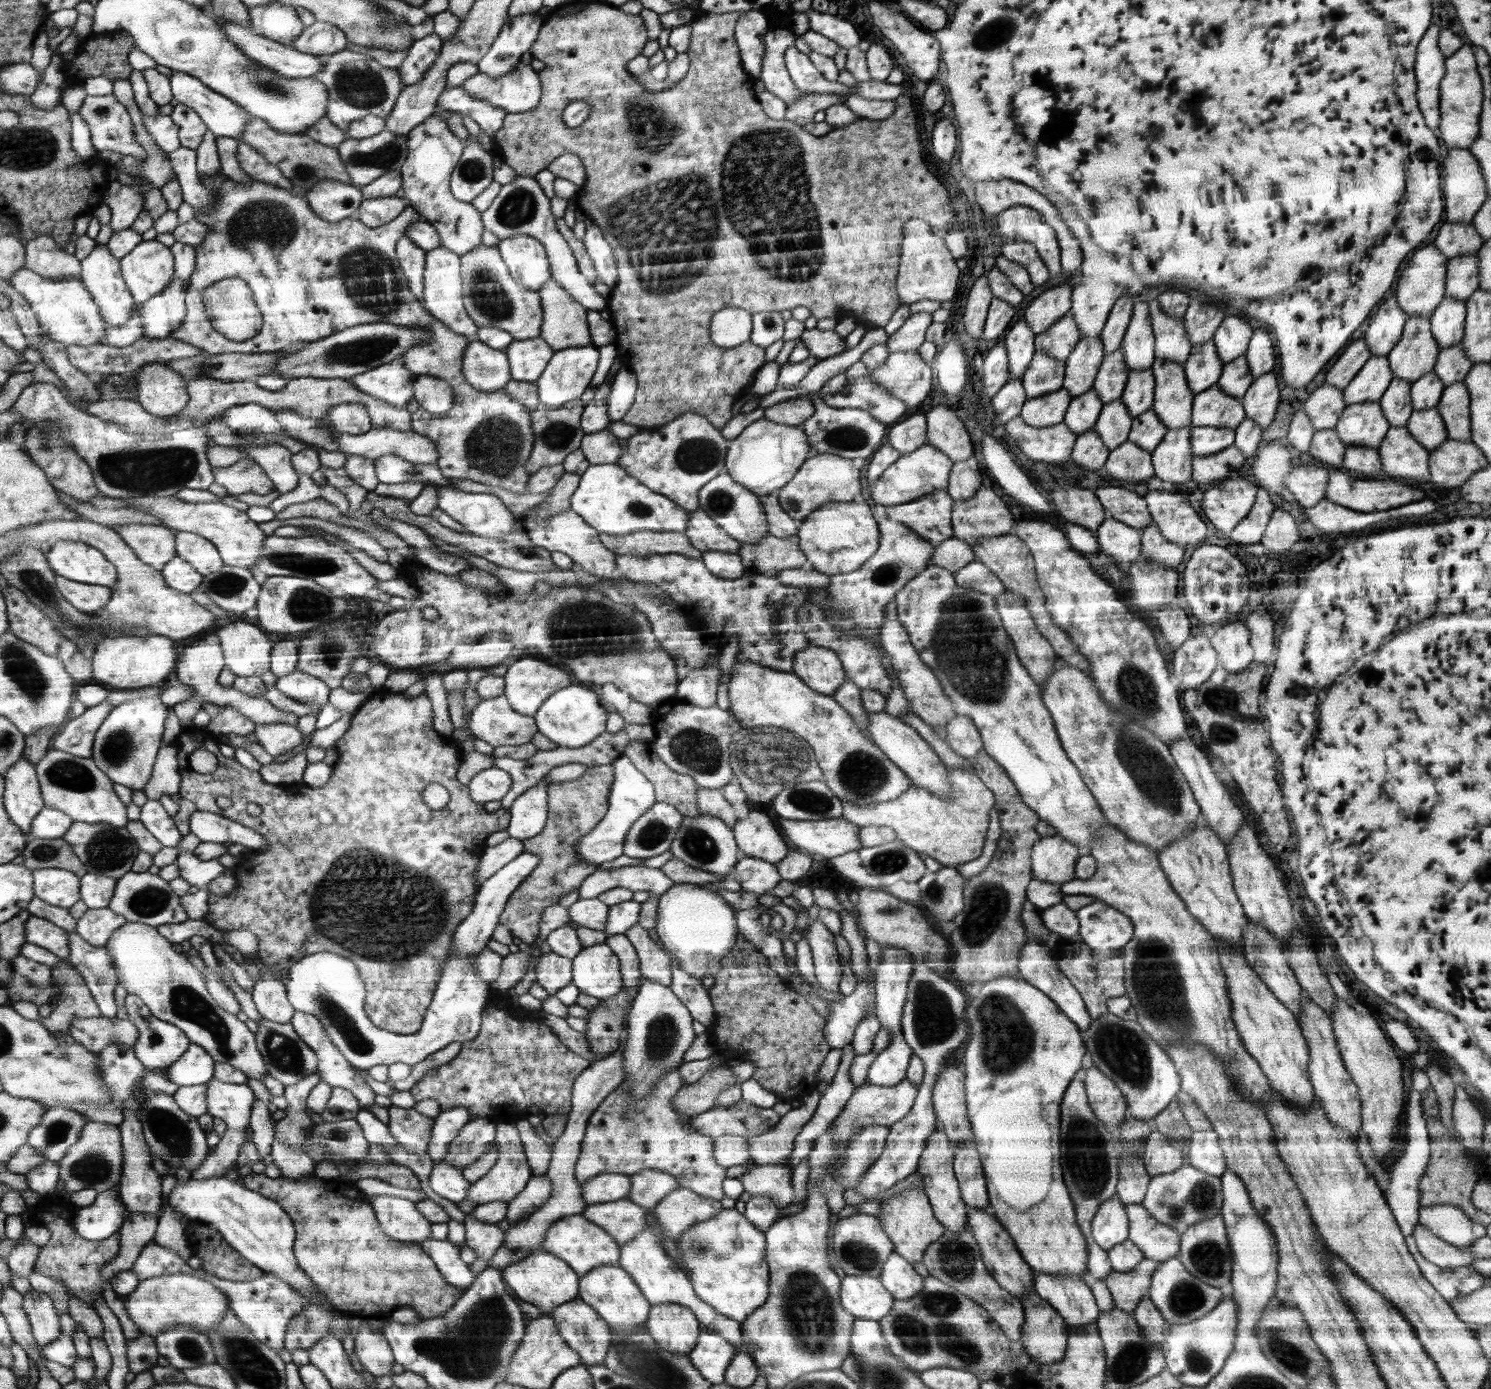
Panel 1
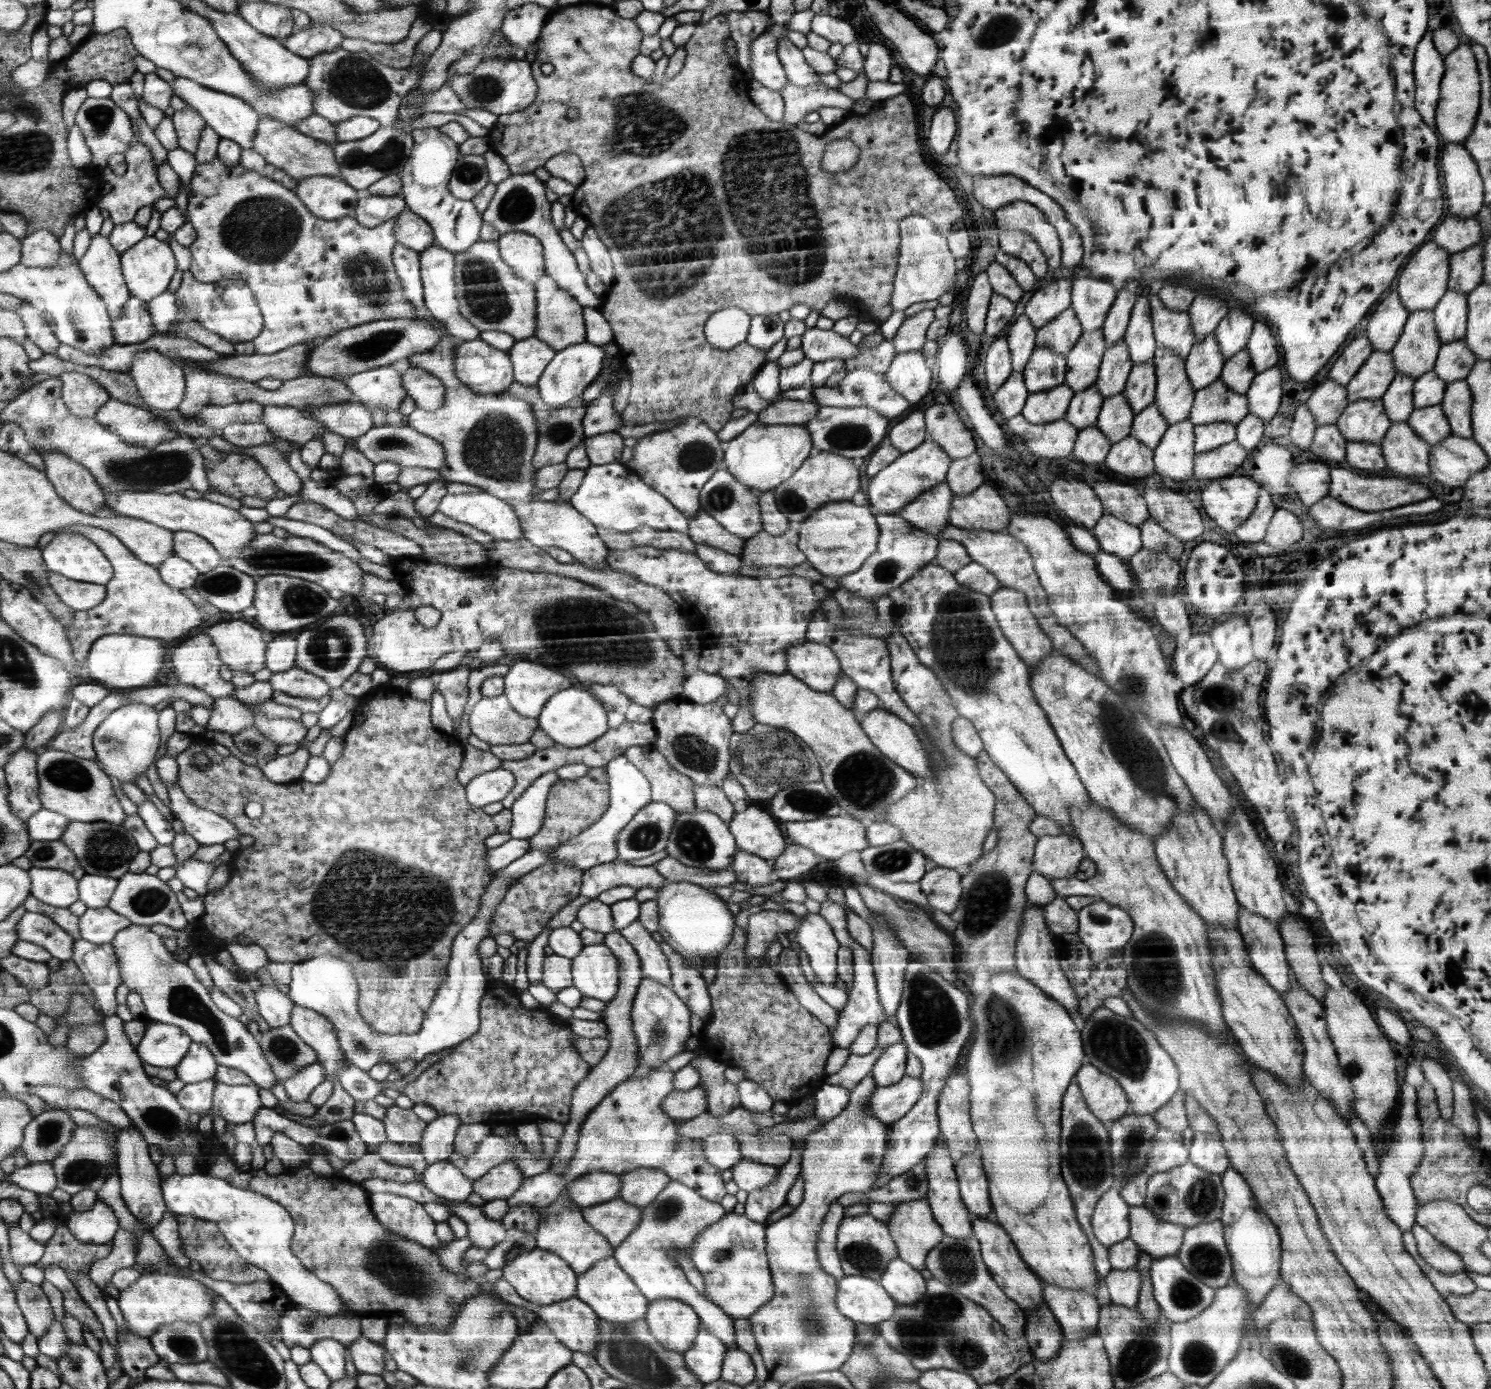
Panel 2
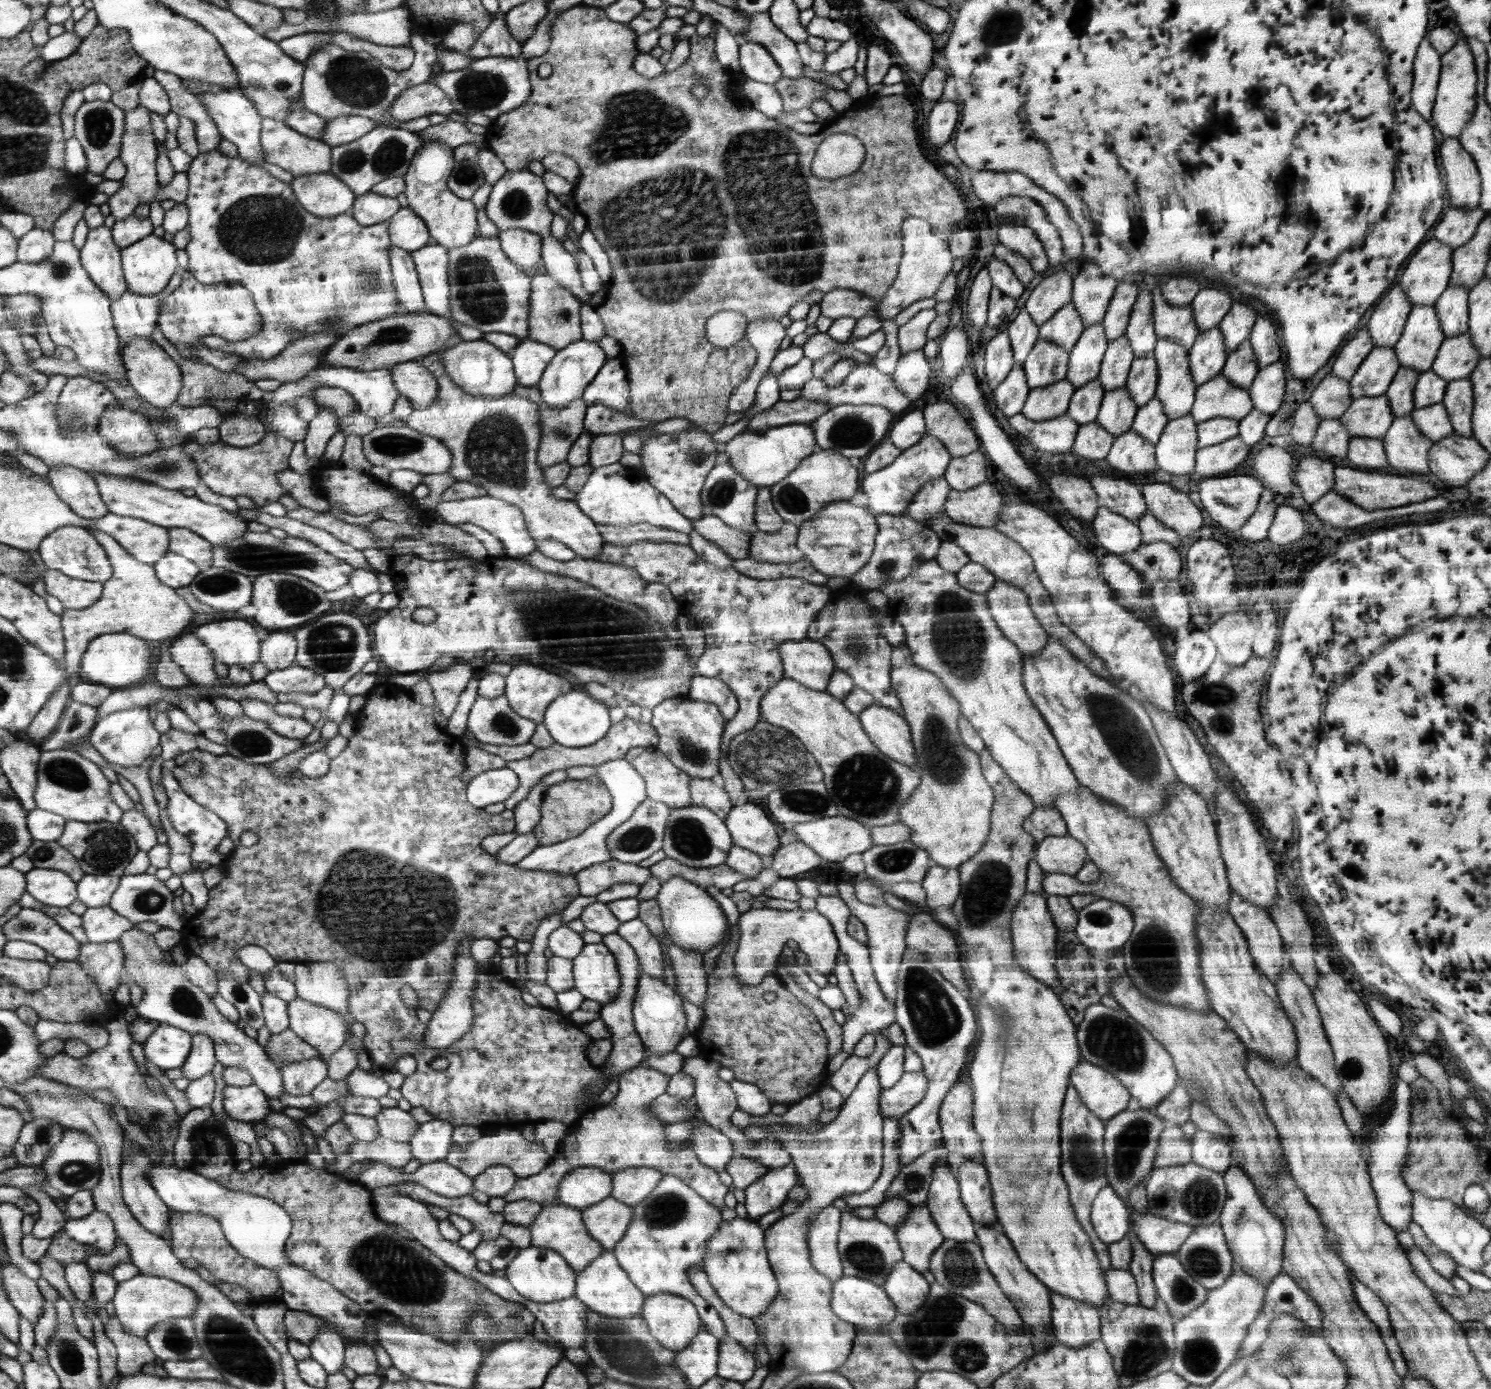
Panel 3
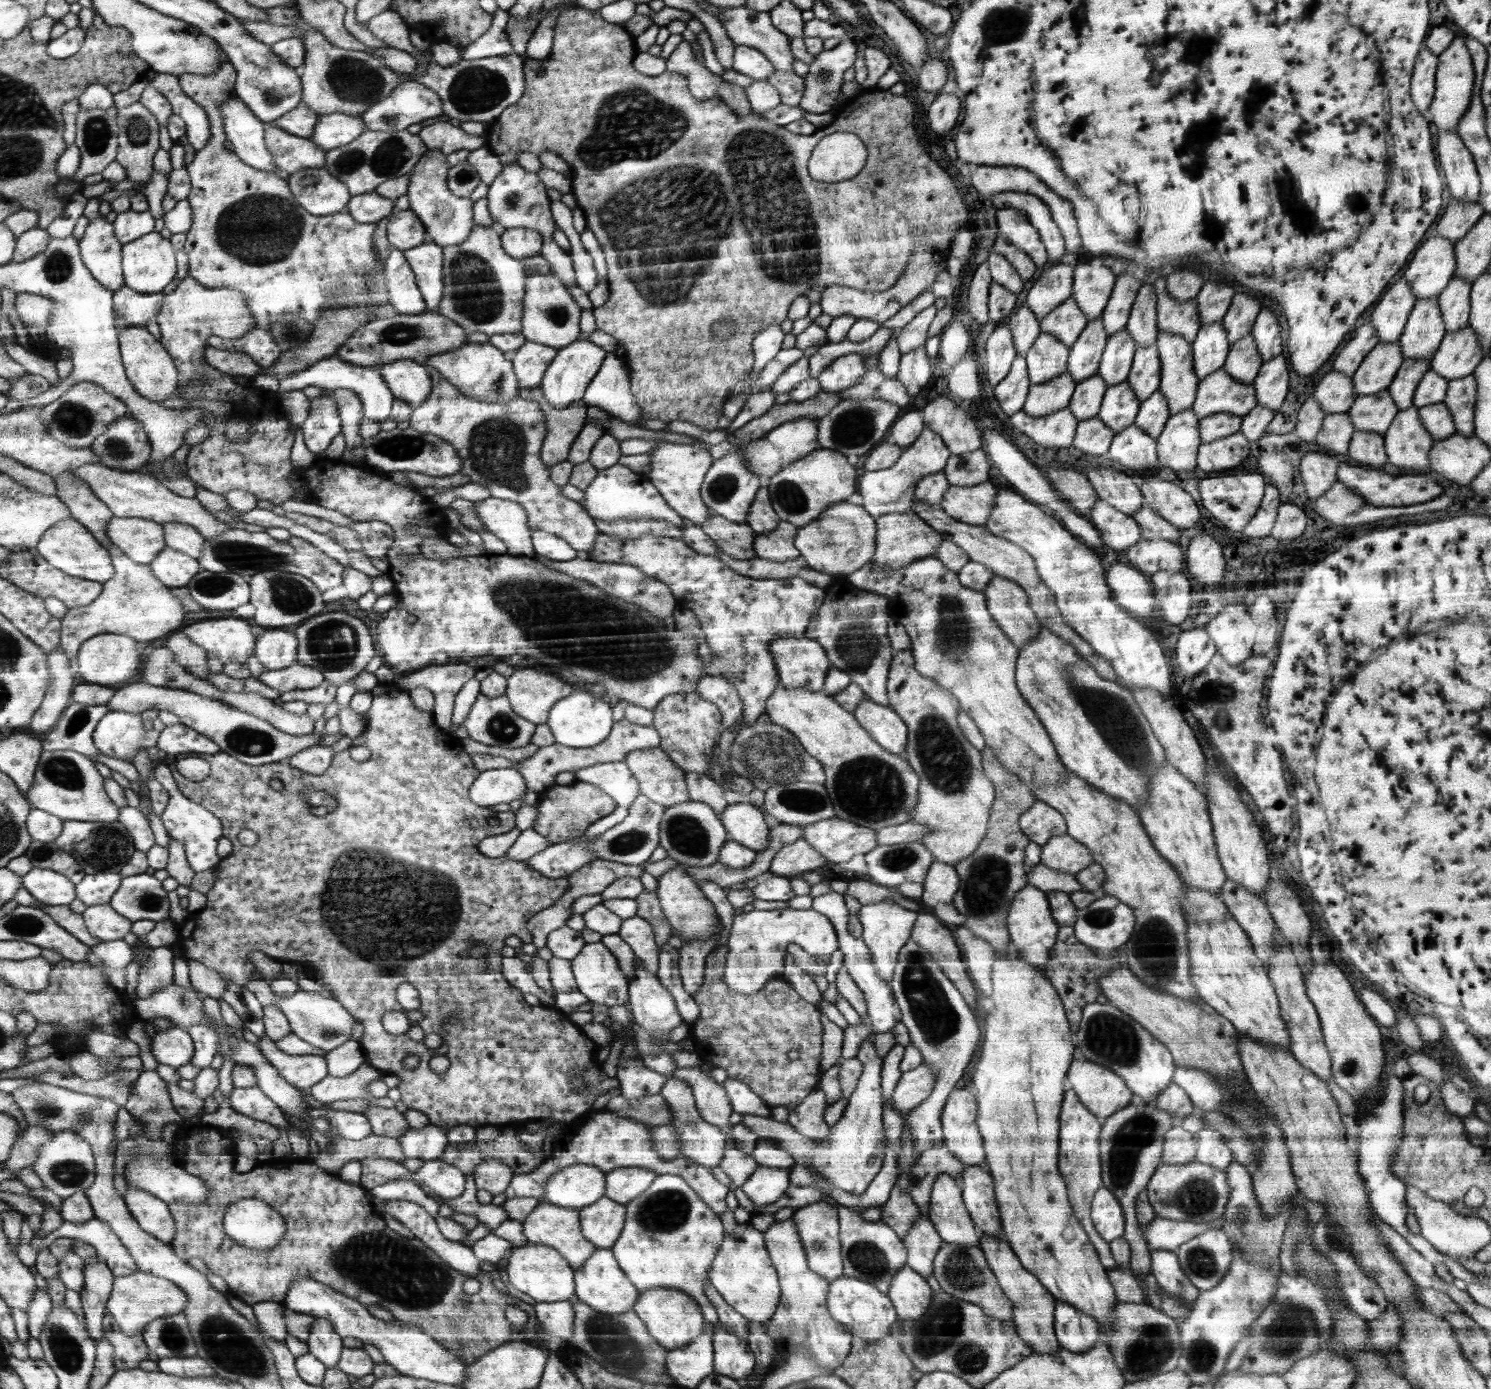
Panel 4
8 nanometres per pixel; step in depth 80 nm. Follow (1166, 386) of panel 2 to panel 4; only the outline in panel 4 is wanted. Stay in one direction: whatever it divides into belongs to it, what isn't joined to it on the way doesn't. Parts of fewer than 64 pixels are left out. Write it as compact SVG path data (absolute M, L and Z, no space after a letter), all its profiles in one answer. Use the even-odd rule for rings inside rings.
M1162 331L1156 344L1160 360L1158 392L1168 402L1170 414L1175 415L1195 402L1199 380L1193 370L1192 347L1182 335Z

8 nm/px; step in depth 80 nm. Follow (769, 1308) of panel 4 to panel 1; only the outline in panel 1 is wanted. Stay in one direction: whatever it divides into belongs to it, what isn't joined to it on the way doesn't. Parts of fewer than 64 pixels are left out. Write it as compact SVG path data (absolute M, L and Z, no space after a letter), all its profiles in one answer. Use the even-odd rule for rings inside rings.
M724 1208L715 1218L697 1222L687 1232L683 1232L676 1242L680 1254L676 1264L680 1264L680 1268L687 1273L697 1295L711 1304L716 1312L742 1323L767 1302L770 1295L770 1266L766 1261L766 1233L735 1208Z

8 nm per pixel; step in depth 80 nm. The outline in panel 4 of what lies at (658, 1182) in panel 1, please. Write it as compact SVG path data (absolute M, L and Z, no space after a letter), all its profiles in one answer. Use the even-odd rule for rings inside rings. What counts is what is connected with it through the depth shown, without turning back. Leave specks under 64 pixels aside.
M640 1167L619 1168L606 1175L605 1196L625 1206L648 1190L659 1176L652 1169Z

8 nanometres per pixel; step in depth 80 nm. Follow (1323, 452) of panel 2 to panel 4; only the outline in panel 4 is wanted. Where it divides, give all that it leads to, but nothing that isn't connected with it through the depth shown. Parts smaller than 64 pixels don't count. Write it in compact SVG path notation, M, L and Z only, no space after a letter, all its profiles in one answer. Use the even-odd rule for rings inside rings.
M1347 412L1324 416L1322 428L1314 441L1318 446L1330 448L1332 452L1346 454L1348 452L1355 428Z

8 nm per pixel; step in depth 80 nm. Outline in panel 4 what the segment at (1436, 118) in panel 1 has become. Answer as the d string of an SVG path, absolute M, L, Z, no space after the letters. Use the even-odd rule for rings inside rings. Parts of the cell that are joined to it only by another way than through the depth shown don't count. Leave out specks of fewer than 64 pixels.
M1425 43L1420 49L1412 73L1410 94L1417 109L1427 116L1427 110L1435 97L1436 71L1439 55L1430 52Z

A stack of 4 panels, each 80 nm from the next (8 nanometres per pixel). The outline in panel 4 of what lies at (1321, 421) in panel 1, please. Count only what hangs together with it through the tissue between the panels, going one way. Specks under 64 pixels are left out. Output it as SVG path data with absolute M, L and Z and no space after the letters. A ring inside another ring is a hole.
M1332 370L1316 385L1312 396L1328 416L1347 412L1357 394L1351 376Z

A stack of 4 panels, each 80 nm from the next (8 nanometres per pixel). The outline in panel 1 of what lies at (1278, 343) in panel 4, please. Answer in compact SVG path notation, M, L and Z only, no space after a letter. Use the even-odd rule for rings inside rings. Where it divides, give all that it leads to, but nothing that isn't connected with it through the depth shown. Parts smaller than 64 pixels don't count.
M1254 327L1245 356L1252 378L1260 378L1273 370L1276 364L1274 340L1270 332Z

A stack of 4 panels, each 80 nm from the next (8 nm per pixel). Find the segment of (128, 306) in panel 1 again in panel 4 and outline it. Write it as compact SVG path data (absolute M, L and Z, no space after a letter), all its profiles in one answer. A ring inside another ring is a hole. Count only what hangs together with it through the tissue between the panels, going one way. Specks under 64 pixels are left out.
M106 216L89 220L79 240L79 248L83 263L100 284L112 292L126 286L122 267L123 243L115 235L115 227Z

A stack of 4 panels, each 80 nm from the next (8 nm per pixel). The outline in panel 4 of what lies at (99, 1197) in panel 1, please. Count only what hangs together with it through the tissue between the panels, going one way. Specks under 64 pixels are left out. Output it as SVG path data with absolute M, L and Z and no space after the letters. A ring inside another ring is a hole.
M96 1217L84 1224L66 1221L58 1230L49 1234L48 1238L34 1237L31 1244L39 1254L56 1239L66 1237L83 1240L94 1247L97 1256L105 1261L114 1277L128 1276L137 1269L134 1259L118 1235L107 1225L107 1222Z

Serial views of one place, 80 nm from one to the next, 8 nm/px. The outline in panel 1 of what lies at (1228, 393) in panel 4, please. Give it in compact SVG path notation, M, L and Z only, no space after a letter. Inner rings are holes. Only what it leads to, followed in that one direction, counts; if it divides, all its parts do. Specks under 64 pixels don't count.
M1217 383L1194 396L1191 427L1235 429L1244 419L1242 399L1226 394Z

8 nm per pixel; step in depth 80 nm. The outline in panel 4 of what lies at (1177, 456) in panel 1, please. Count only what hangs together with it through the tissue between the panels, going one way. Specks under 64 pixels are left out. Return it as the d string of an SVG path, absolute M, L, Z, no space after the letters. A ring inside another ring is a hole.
M1191 408L1170 415L1156 439L1158 464L1172 470L1197 468L1197 454L1201 445L1198 419Z

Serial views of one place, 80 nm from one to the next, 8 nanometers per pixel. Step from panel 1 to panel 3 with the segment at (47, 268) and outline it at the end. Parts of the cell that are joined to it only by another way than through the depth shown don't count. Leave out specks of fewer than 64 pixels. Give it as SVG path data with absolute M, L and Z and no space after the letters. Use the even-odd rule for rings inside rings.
M40 227L19 239L19 261L25 263L37 263L52 258L59 241L53 230Z

